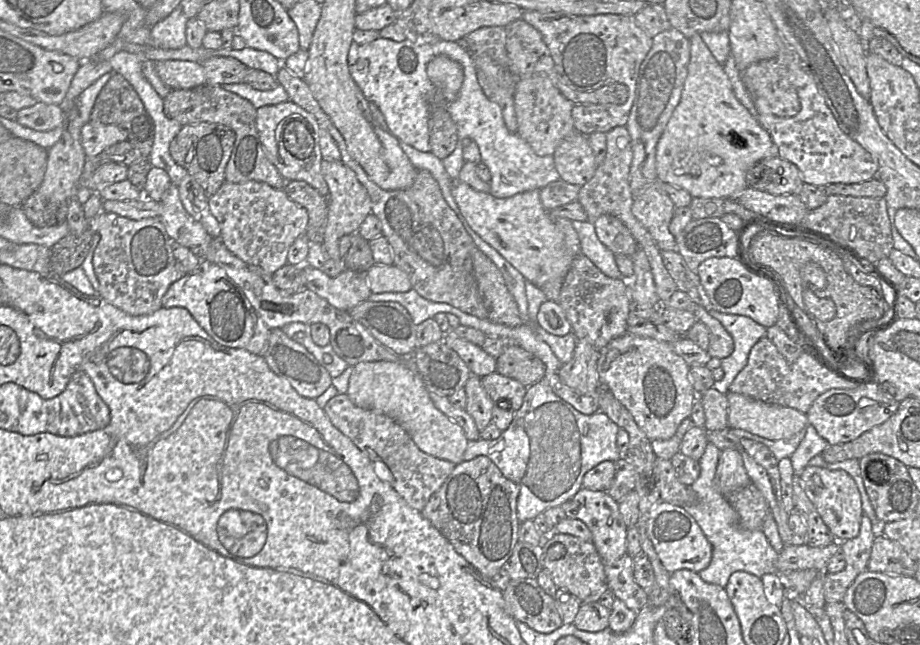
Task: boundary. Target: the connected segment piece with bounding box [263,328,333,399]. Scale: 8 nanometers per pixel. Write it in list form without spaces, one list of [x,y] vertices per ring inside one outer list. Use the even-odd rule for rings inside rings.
[[[281,328],[270,330],[263,357],[269,368],[286,379],[303,397],[316,399],[332,384],[333,378],[324,364],[320,363],[303,345],[289,338]]]

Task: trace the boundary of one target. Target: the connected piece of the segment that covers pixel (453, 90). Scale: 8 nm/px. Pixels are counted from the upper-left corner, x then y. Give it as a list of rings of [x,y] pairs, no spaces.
[[[440,55],[428,62],[426,71],[433,85],[441,91],[446,103],[457,98],[464,80],[464,71],[460,63]]]

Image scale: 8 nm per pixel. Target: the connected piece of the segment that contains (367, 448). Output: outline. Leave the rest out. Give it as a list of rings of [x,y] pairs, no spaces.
[[[347,393],[331,398],[323,409],[332,424],[371,460],[379,479],[389,483],[417,511],[424,509],[456,466],[448,460],[421,451],[395,420],[382,413],[356,406]]]

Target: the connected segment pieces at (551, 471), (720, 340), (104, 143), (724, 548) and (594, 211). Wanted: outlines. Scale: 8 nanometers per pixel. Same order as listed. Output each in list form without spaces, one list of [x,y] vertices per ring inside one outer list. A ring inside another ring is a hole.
[[[526,280],[525,283],[525,294],[526,294],[526,299],[527,299],[527,321],[528,322],[523,322],[520,325],[516,326],[523,326],[527,328],[527,332],[522,332],[522,333],[507,333],[507,335],[512,335],[512,336],[504,336],[505,338],[517,338],[513,339],[512,345],[519,346],[523,349],[525,349],[528,352],[531,352],[535,356],[537,356],[544,364],[546,367],[545,370],[545,375],[542,378],[541,381],[538,383],[531,385],[529,387],[526,387],[526,392],[525,396],[523,398],[523,403],[521,407],[514,413],[513,419],[511,424],[505,429],[504,431],[501,432],[498,438],[493,439],[493,440],[483,440],[479,438],[476,441],[469,441],[468,446],[464,452],[462,461],[469,461],[477,456],[486,456],[488,457],[501,471],[501,473],[504,475],[505,478],[513,481],[519,486],[519,495],[517,498],[517,517],[520,522],[520,524],[526,520],[533,520],[538,514],[544,513],[547,509],[556,507],[556,506],[561,506],[565,501],[567,501],[569,498],[574,496],[581,488],[582,488],[582,480],[584,475],[594,468],[596,465],[603,461],[617,461],[619,458],[621,458],[621,454],[618,450],[617,444],[616,444],[616,437],[617,437],[617,432],[619,431],[619,426],[617,426],[613,421],[609,419],[609,417],[602,413],[601,411],[597,411],[594,414],[591,415],[585,415],[582,414],[581,412],[577,411],[571,404],[568,402],[564,401],[562,398],[557,396],[554,393],[554,386],[558,383],[558,370],[561,367],[561,363],[557,359],[557,357],[554,355],[552,352],[551,348],[549,347],[548,344],[546,344],[544,341],[542,341],[535,333],[533,329],[534,323],[536,323],[536,317],[537,313],[539,311],[539,308],[541,304],[548,299],[546,298],[545,294],[541,291],[540,288],[536,287],[534,284],[532,284],[530,281]]]
[[[694,303],[696,321],[707,325],[710,331],[710,345],[708,353],[711,357],[724,359],[734,350],[734,340],[723,325],[702,306]]]
[[[88,121],[81,130],[81,144],[87,158],[125,139],[126,131],[113,124]]]
[[[711,443],[705,448],[702,457],[698,460],[700,474],[691,484],[696,494],[696,501],[684,509],[696,520],[707,540],[712,545],[712,558],[707,568],[700,571],[700,578],[710,584],[725,588],[729,577],[736,571],[753,574],[760,579],[769,573],[774,573],[778,553],[773,549],[761,529],[747,530],[741,527],[740,518],[714,484],[714,476],[721,450]]]
[[[626,126],[615,127],[606,133],[607,153],[604,162],[599,165],[592,179],[580,187],[577,201],[585,210],[588,221],[594,222],[601,215],[611,215],[618,218],[630,231],[638,248],[641,248],[649,261],[653,274],[656,293],[662,302],[672,296],[678,289],[667,271],[661,256],[661,250],[656,245],[650,233],[640,224],[632,213],[634,196],[629,185],[629,172],[633,159],[631,137]]]

